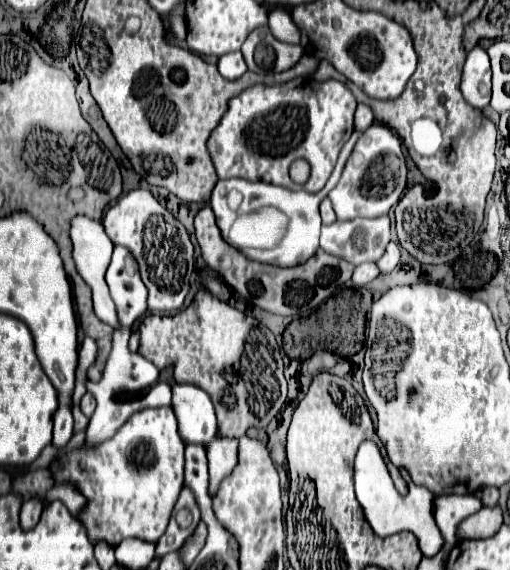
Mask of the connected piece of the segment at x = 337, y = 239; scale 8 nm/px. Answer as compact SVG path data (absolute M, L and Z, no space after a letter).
M352 219L324 225L320 233L320 247L346 259L352 265L378 261L390 241L390 219Z

